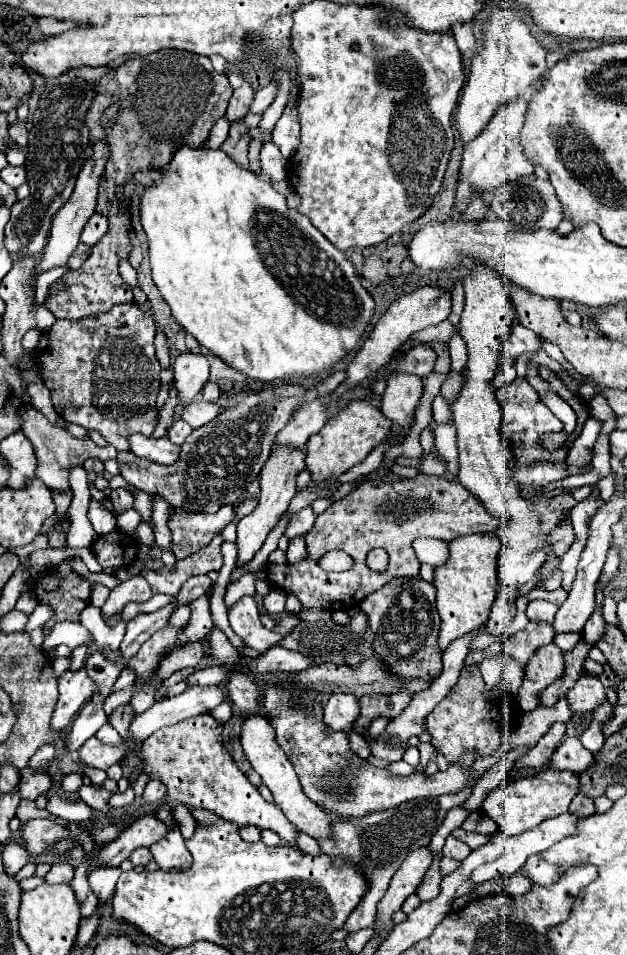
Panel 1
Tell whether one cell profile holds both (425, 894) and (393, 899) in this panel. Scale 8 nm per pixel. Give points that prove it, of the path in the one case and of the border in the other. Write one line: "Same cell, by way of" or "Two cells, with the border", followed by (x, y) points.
Two cells, with the border (415, 894), (415, 891), (417, 891), (417, 887), (421, 885), (424, 876), (427, 874), (428, 868), (431, 866), (433, 855)

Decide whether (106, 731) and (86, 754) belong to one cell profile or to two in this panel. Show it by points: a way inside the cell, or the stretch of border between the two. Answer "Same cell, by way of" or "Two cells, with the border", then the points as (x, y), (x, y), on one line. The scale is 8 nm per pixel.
Two cells, with the border (95, 737), (98, 738), (100, 742), (106, 743), (106, 746), (113, 747), (121, 746), (121, 743), (123, 743), (124, 741)

